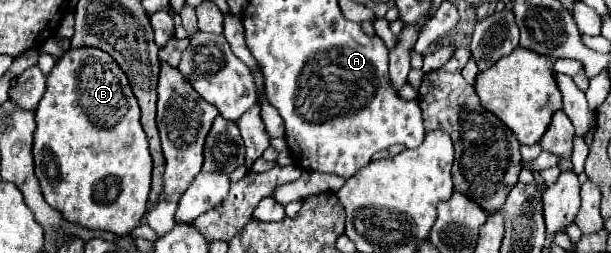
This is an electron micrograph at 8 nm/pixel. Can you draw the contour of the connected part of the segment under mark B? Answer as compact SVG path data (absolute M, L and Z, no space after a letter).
M78 47L68 49L48 75L44 97L36 109L34 131L34 165L44 199L58 209L66 221L92 231L110 231L128 235L140 225L152 181L152 157L148 139L140 125L140 105L132 93L130 81L120 65L102 49Z

